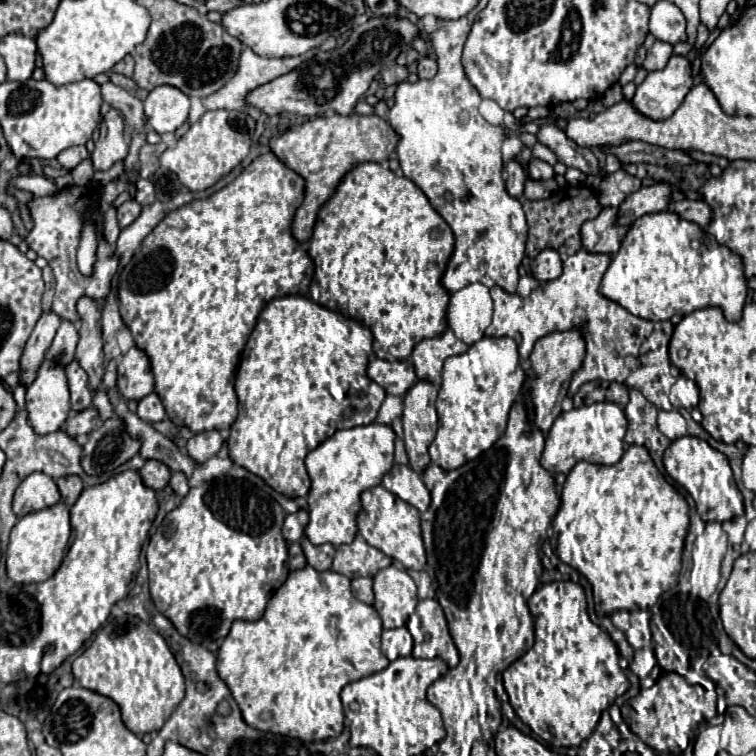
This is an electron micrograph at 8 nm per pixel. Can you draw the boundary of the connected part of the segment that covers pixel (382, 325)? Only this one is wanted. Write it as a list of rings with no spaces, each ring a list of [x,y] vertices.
[[[362,163],[358,167],[354,167],[338,185],[336,193],[330,197],[330,201],[326,205],[322,205],[318,219],[316,219],[316,227],[314,227],[314,235],[308,243],[308,253],[314,259],[316,271],[314,271],[314,285],[310,285],[310,297],[312,301],[316,301],[318,305],[342,313],[346,319],[354,319],[358,323],[362,323],[364,327],[370,329],[374,341],[372,341],[372,349],[374,353],[384,359],[384,361],[402,361],[408,359],[408,355],[412,353],[414,345],[422,339],[430,339],[430,337],[438,337],[446,331],[446,301],[450,301],[450,293],[448,289],[442,285],[442,275],[448,267],[448,259],[454,251],[454,235],[452,229],[448,227],[448,223],[434,211],[434,207],[430,205],[430,201],[426,199],[426,195],[406,177],[396,175],[394,171],[390,171],[388,167],[380,165],[380,163]]]

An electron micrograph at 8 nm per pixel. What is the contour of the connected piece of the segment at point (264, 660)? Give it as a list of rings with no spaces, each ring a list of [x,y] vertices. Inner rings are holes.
[[[306,565],[288,575],[258,621],[234,621],[218,651],[218,675],[228,685],[250,727],[302,741],[330,739],[338,737],[344,727],[344,711],[340,703],[342,687],[350,681],[378,673],[390,663],[380,651],[380,635],[380,615],[372,605],[354,597],[348,577],[334,573],[332,569],[320,573]]]

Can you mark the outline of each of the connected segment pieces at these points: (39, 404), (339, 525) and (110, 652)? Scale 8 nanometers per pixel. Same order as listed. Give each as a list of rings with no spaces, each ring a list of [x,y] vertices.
[[[62,321],[50,349],[46,349],[46,353],[44,353],[44,359],[42,359],[42,365],[38,367],[36,379],[28,385],[26,409],[28,409],[28,419],[38,435],[48,435],[48,433],[58,431],[70,413],[70,391],[68,391],[66,365],[76,359],[74,357],[76,343],[78,343],[78,331],[76,331],[74,323]]]
[[[384,423],[358,425],[352,429],[340,429],[324,443],[320,443],[306,457],[306,469],[312,479],[308,493],[310,523],[306,537],[314,545],[350,543],[358,531],[356,515],[360,511],[360,495],[382,483],[382,477],[394,465],[394,429]]]
[[[132,615],[110,617],[102,625],[96,639],[90,643],[90,647],[86,647],[84,653],[74,659],[72,673],[74,673],[74,681],[80,687],[86,687],[90,691],[96,691],[100,695],[114,699],[120,705],[126,727],[130,731],[134,731],[136,735],[158,731],[184,697],[184,675],[182,675],[172,651],[168,649],[166,641],[150,623],[144,623],[142,619],[132,617]]]

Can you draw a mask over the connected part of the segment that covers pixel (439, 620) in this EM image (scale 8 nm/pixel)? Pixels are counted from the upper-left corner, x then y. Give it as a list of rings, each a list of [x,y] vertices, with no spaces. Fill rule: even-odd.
[[[422,599],[406,626],[416,644],[412,651],[414,657],[440,657],[448,667],[458,665],[458,649],[448,633],[444,611],[436,599]]]

